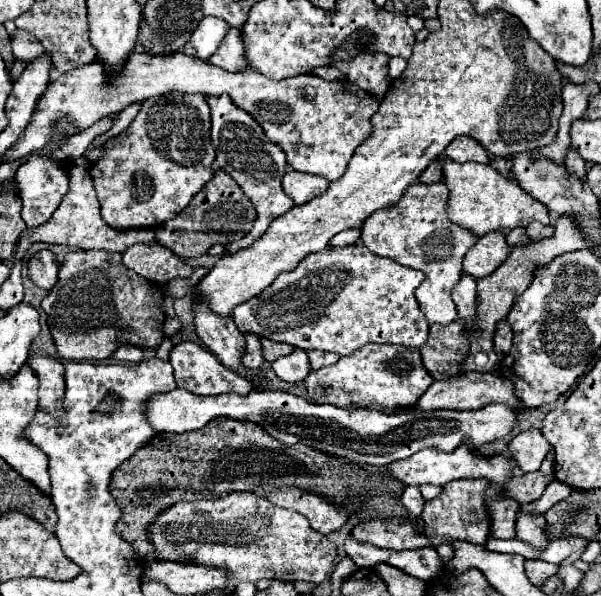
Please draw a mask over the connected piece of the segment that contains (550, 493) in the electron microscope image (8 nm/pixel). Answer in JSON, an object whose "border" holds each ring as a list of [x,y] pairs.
{"border":[[[552,481],[552,483],[546,487],[544,495],[542,495],[536,503],[522,505],[522,509],[524,509],[526,513],[546,513],[554,503],[566,499],[570,493],[572,493],[572,489],[568,489],[564,483],[560,483],[560,481]]]}

